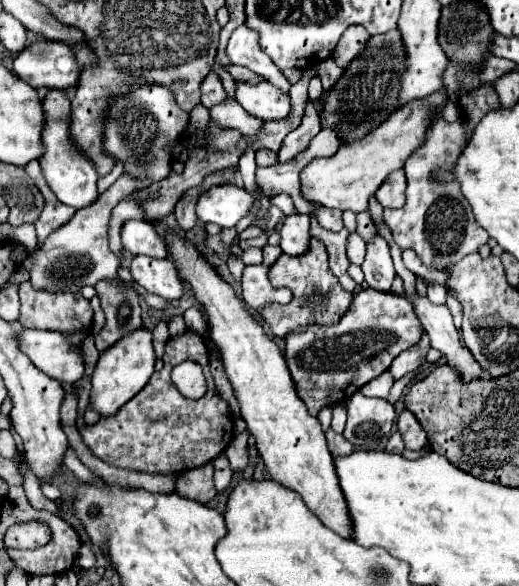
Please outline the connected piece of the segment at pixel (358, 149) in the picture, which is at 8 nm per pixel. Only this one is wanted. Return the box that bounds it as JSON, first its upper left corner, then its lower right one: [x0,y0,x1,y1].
[300,92,444,212]

